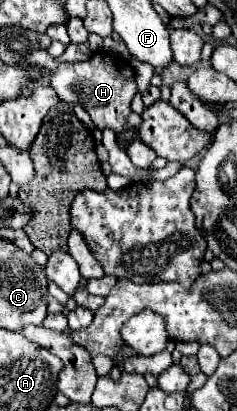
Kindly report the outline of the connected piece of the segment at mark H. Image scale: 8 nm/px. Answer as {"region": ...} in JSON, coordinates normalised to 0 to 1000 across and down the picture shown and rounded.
{"region":[[[409,127],[359,151],[249,156],[249,165],[215,175],[207,190],[249,243],[283,253],[342,253],[409,311],[468,311],[494,331],[519,331],[536,341],[578,326],[578,311],[561,316],[536,307],[536,282],[553,277],[544,258],[561,234],[578,229],[578,204],[570,180],[527,146],[494,146],[443,127]]]}

